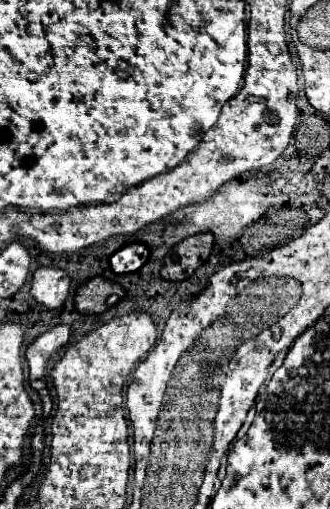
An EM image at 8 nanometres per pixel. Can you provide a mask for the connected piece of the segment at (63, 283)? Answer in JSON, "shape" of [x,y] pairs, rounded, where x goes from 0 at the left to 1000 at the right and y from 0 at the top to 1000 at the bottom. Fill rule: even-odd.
{"shape":[[[130,523],[100,538],[94,578],[118,597],[142,605],[179,605],[209,582],[209,558],[215,546],[197,530]]]}

